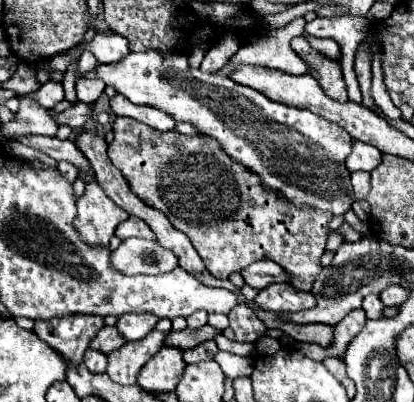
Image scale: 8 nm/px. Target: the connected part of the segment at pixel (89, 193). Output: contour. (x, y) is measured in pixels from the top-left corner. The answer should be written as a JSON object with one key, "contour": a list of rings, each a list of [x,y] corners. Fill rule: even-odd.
{"contour":[[[89,178],[85,194],[77,200],[77,232],[81,240],[91,246],[105,246],[113,236],[119,222],[127,220],[129,214],[123,212],[101,188],[101,184]]]}

